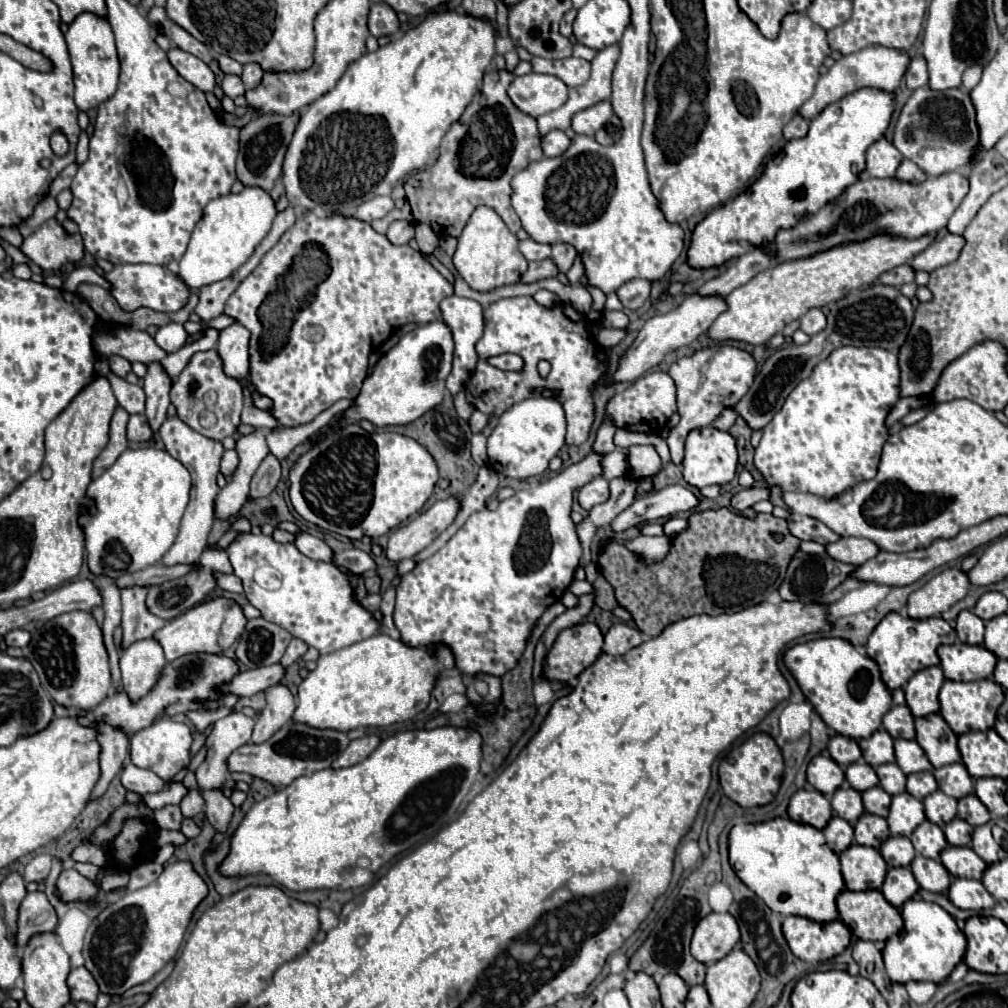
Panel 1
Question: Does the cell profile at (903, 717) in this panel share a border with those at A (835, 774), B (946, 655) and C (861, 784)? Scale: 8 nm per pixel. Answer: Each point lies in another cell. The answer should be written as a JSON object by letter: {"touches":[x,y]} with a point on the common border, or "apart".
{"A":"apart","B":"apart","C":"apart"}

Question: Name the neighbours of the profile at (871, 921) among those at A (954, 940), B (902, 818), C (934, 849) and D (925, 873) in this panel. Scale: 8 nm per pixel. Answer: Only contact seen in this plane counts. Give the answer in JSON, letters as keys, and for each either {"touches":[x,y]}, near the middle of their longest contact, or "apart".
{"A":{"touches":[902,918]},"B":"apart","C":"apart","D":"apart"}

